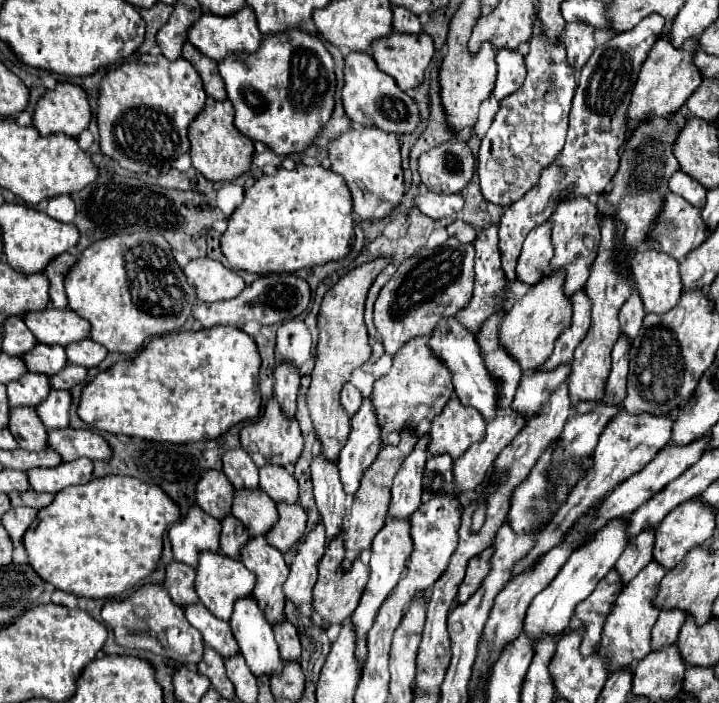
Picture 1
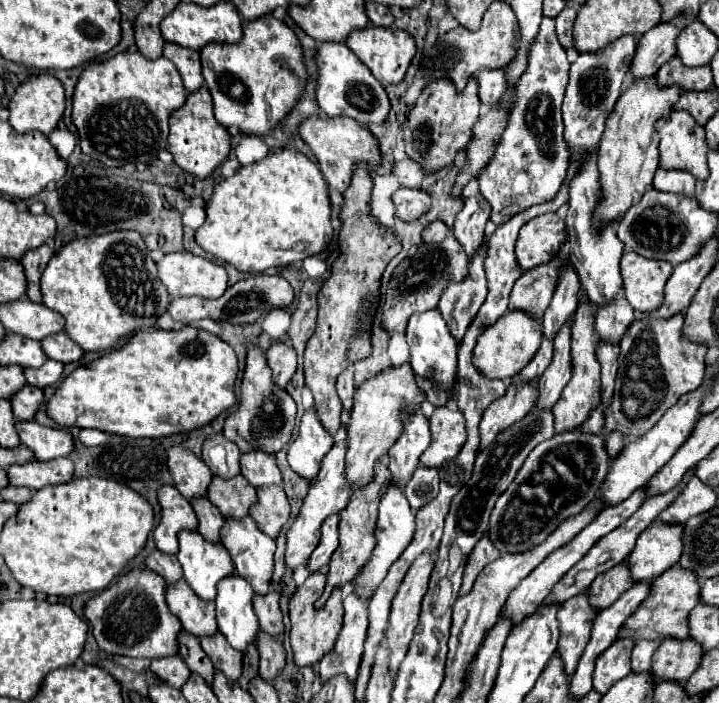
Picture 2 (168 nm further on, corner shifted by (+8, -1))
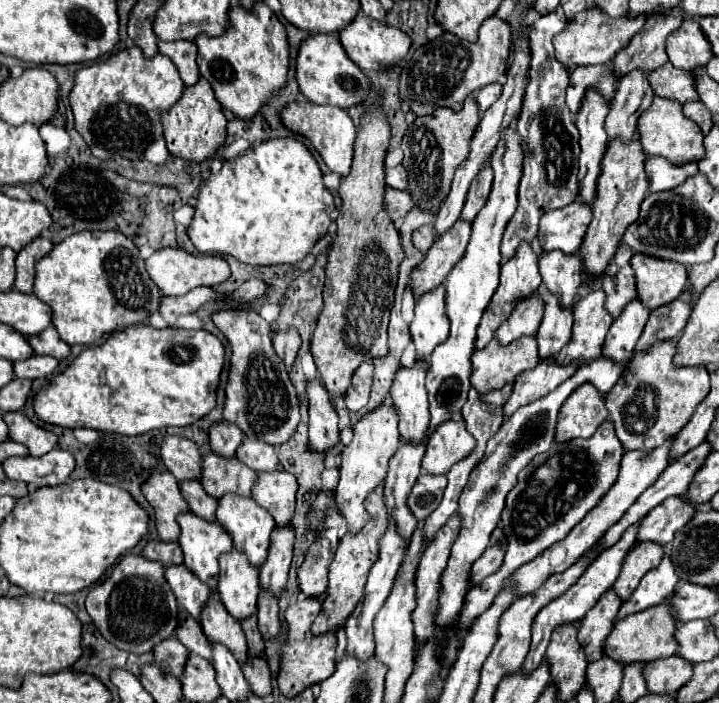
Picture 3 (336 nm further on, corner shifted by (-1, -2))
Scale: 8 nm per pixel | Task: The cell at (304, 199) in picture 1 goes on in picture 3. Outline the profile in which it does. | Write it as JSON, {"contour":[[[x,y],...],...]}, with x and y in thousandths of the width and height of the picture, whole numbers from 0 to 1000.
{"contour":[[[384,195],[312,229],[303,246],[292,246],[273,277],[270,309],[259,331],[278,360],[323,363],[345,377],[414,374],[456,329],[465,297],[465,283],[448,260],[448,243],[426,206],[412,195]]]}

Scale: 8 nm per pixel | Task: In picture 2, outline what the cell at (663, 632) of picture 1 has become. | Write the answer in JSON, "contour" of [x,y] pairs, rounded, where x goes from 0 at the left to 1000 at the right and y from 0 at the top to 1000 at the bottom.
{"contour":[[[889,910],[880,922],[880,930],[878,930],[878,953],[880,956],[900,956],[905,953],[905,936],[908,936],[908,927],[914,925],[919,913],[897,913],[897,910]]]}

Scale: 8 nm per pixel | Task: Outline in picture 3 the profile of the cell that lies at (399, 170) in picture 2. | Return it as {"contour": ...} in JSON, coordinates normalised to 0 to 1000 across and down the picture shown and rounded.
{"contour":[[[551,235],[537,240],[537,263],[545,269],[565,269],[565,240],[562,235]]]}

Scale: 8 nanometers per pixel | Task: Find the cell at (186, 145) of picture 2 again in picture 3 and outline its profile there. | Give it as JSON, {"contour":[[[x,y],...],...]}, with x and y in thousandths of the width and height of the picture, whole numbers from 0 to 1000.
{"contour":[[[275,112],[273,121],[259,124],[248,147],[225,161],[225,181],[228,181],[228,198],[236,220],[253,223],[261,229],[284,229],[292,223],[314,198],[314,166],[309,161],[309,149],[300,144],[298,129],[287,112]]]}

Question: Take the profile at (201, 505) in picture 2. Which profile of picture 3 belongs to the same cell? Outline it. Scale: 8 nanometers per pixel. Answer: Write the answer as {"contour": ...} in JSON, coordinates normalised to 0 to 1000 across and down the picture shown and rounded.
{"contour":[[[250,687],[250,701],[253,707],[261,713],[264,727],[270,727],[273,733],[281,733],[284,738],[300,738],[300,718],[303,713],[292,704],[287,704],[287,698],[281,696],[278,687]]]}

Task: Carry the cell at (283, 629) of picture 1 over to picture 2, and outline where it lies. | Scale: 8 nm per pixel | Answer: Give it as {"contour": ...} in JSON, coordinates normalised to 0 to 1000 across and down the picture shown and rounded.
{"contour":[[[377,839],[371,848],[355,848],[352,865],[355,865],[355,873],[360,879],[363,896],[374,905],[391,908],[396,890],[394,890],[391,865],[388,865],[388,842]]]}

